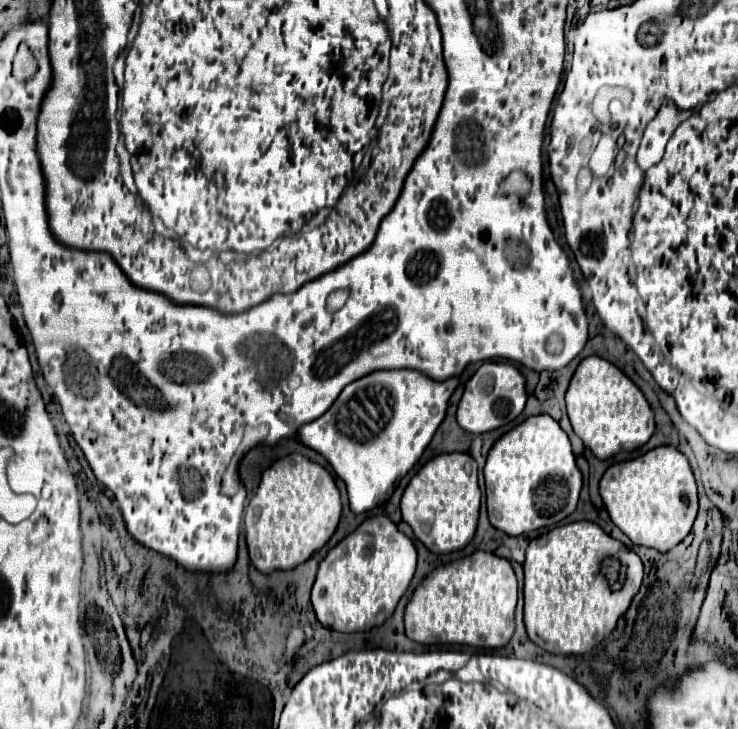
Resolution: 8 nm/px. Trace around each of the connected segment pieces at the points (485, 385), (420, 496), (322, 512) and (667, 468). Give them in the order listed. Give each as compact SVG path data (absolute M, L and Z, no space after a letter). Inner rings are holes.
M484 363L466 383L458 403L458 425L470 433L486 433L514 421L526 405L526 379L512 363Z
M442 453L430 459L404 489L402 521L406 521L416 539L432 553L452 553L468 545L474 537L480 509L480 489L476 479L476 461L468 453Z
M300 453L274 461L264 473L244 515L252 565L262 573L294 569L328 543L340 521L342 501L332 475Z
M668 445L610 465L600 479L600 497L614 525L620 527L632 543L652 547L660 553L670 551L690 533L698 511L696 481L688 459L676 447Z

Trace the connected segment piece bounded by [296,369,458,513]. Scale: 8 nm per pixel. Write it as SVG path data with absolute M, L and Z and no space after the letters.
M412 369L374 371L346 385L322 417L298 427L296 437L328 459L346 483L350 509L364 513L386 503L396 483L416 465L442 423L456 385L458 377L434 381Z

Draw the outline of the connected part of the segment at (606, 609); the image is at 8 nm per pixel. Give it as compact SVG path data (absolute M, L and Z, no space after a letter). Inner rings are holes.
M576 521L568 525L560 525L536 539L530 541L526 549L526 561L524 561L524 623L528 637L542 647L548 653L556 655L580 655L590 649L594 649L598 643L602 643L616 627L616 621L626 613L630 607L632 597L638 593L644 569L640 567L642 561L636 555L636 571L630 571L630 581L628 577L624 579L624 585L620 589L612 589L608 579L600 573L602 559L606 555L616 555L622 549L618 541L608 537L596 523L590 521Z

